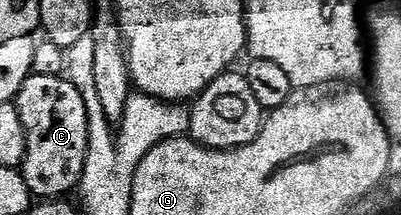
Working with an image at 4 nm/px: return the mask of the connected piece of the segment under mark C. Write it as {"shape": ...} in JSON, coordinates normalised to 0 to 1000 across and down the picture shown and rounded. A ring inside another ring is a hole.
{"shape":[[[82,340],[42,428],[40,493],[67,628],[67,721],[52,809],[92,926],[152,926],[195,874],[222,698],[212,451],[177,372]]]}

